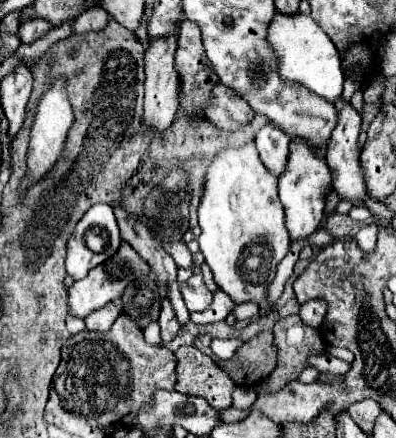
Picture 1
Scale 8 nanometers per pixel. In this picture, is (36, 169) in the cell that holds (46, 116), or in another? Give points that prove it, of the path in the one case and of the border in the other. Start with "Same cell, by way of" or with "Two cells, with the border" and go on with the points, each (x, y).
Same cell, by way of (40, 143)

